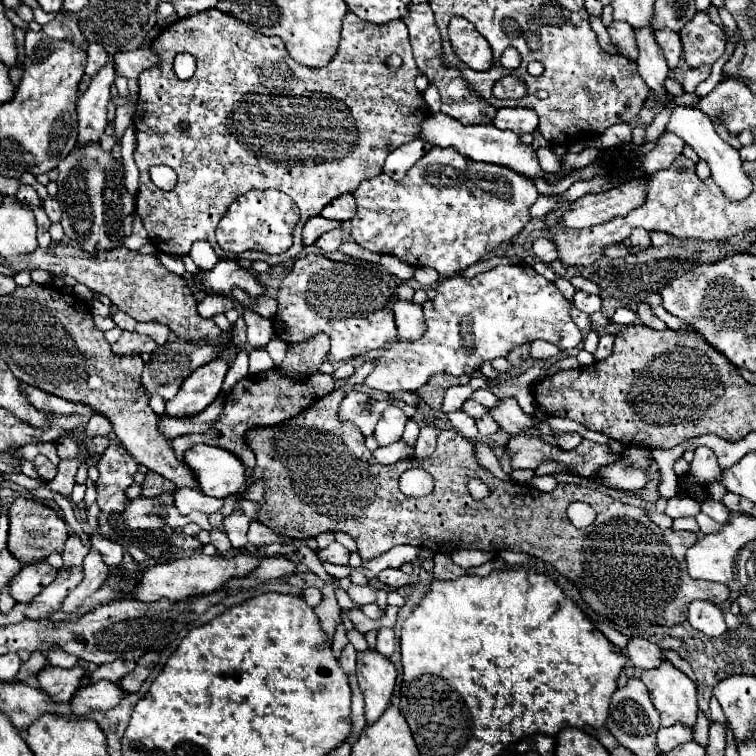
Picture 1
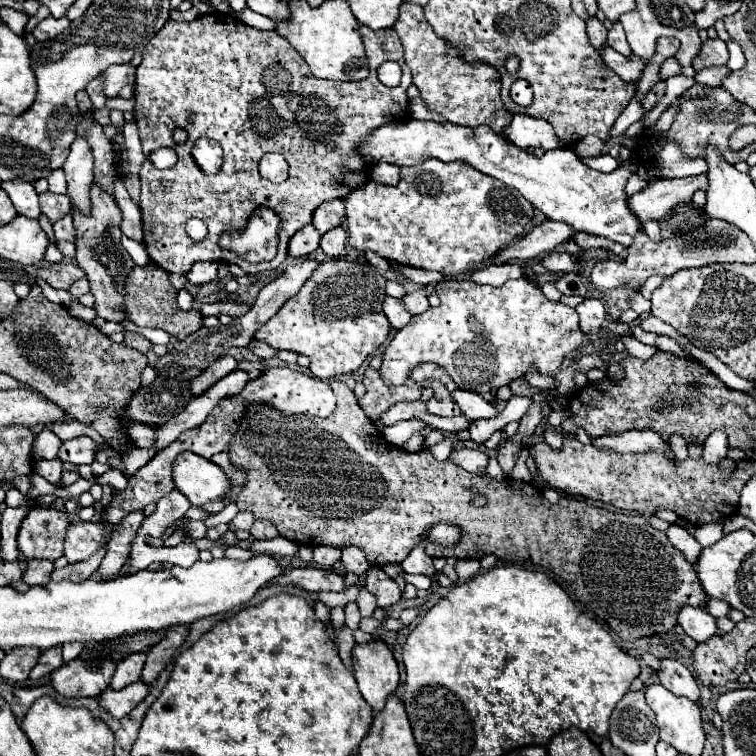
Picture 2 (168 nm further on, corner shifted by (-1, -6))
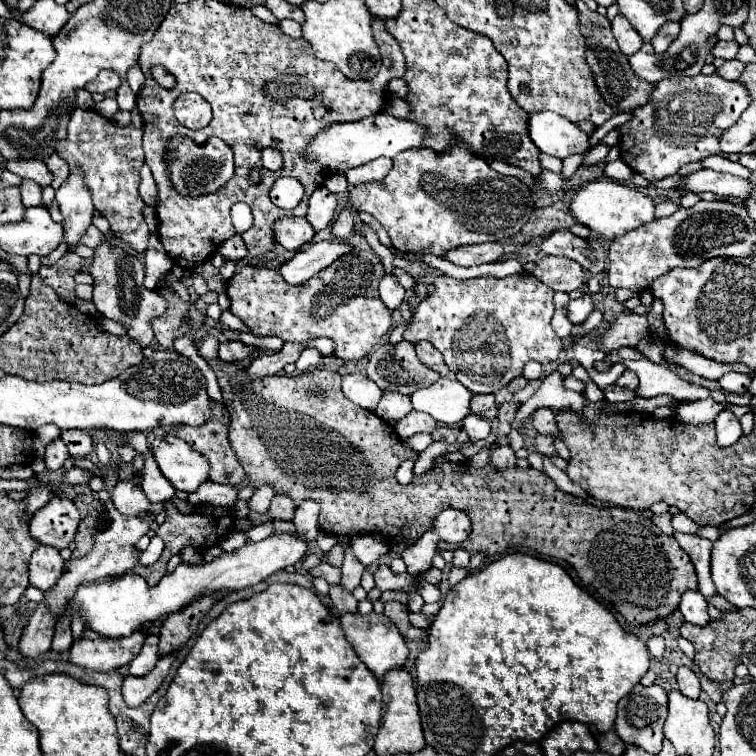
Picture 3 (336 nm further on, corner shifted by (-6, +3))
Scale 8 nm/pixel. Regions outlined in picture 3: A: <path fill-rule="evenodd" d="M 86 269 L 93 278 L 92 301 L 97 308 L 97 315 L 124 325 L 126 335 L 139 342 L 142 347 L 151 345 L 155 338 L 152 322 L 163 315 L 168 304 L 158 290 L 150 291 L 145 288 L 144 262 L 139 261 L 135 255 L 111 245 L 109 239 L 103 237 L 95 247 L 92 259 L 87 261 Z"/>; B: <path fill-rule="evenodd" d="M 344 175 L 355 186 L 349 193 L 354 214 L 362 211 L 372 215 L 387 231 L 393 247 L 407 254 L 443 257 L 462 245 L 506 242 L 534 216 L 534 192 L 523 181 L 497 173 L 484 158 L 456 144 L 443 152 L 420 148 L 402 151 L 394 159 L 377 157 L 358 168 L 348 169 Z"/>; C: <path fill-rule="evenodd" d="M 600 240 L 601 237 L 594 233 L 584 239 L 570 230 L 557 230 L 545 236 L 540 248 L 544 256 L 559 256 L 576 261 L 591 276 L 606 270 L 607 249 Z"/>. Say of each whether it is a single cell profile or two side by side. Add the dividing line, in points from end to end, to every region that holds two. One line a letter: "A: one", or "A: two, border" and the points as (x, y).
A: one
B: two, border (392, 159), (391, 168), (383, 178), (360, 182), (354, 185)
C: one

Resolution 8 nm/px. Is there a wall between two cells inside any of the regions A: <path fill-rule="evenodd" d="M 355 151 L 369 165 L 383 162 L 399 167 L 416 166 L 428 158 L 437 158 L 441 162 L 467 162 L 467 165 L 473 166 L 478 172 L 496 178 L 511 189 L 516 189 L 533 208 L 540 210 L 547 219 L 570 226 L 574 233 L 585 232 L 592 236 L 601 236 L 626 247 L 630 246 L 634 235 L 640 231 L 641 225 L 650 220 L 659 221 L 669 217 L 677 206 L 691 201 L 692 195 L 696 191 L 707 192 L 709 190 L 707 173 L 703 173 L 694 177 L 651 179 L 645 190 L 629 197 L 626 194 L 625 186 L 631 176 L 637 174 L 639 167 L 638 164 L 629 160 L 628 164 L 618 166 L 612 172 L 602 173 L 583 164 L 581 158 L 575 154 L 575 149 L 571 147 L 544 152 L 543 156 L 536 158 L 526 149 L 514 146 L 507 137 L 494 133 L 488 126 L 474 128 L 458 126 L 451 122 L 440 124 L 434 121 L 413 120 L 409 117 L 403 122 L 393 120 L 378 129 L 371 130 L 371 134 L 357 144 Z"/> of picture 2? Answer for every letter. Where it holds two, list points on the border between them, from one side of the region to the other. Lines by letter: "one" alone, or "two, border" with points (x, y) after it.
A: two, border (629, 197), (627, 204), (641, 224)

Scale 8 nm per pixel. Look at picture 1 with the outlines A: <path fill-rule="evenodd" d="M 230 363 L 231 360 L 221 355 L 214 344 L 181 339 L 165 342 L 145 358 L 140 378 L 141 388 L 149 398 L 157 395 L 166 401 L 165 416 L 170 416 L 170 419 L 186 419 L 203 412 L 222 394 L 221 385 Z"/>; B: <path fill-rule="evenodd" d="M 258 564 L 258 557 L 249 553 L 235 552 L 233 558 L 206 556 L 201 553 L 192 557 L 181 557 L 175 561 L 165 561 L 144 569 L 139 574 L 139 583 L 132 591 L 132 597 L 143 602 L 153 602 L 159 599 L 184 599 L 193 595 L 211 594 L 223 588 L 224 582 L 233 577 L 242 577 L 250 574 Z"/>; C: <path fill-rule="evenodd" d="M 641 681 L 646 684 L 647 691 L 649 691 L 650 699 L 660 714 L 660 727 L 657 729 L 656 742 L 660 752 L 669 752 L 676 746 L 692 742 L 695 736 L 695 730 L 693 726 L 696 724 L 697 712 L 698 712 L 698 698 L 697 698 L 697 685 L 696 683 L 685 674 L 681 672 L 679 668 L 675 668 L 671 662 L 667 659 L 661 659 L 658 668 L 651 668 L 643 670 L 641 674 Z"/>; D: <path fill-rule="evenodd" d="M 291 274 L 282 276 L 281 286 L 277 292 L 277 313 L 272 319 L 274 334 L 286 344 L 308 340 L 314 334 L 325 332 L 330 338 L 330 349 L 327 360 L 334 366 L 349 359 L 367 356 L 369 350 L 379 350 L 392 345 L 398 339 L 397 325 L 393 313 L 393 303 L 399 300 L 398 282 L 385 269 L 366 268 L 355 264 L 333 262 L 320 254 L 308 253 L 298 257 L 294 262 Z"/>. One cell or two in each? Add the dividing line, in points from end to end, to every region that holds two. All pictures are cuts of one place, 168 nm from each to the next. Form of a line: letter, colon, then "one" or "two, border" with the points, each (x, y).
A: two, border (221, 355), (197, 367), (179, 385), (175, 395), (166, 401)
B: one
C: two, border (660, 727), (678, 722), (692, 727)
D: one

